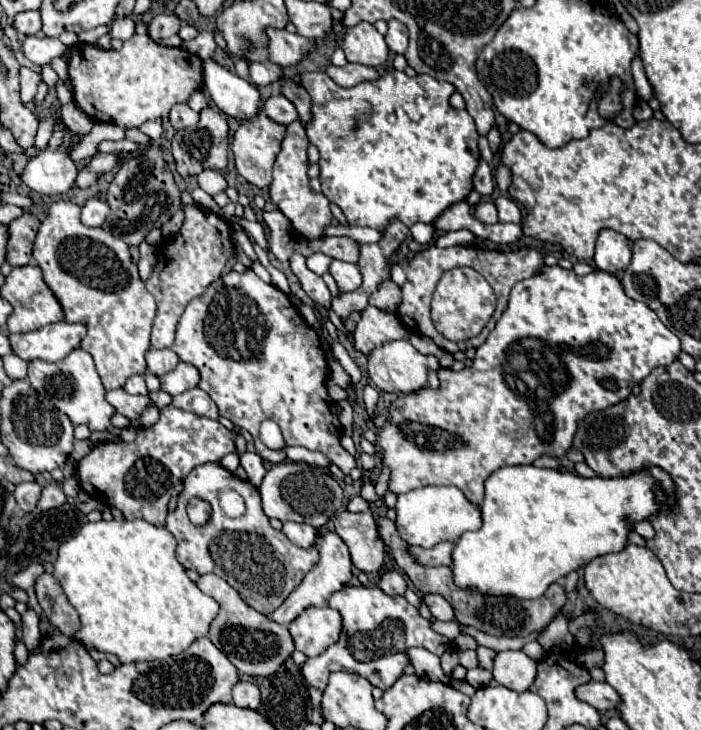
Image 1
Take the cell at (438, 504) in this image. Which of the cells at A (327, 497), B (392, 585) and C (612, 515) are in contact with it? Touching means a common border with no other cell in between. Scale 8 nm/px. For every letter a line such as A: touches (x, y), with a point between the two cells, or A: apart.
A: apart
B: apart
C: touches (473, 530)

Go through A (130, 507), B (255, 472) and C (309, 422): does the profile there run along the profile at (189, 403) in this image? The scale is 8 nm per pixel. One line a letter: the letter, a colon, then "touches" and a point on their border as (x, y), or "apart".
A: touches (194, 413)
B: apart
C: touches (211, 399)

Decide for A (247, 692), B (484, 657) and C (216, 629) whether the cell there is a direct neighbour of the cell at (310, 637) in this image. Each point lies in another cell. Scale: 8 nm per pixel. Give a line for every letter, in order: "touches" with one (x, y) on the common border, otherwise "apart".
A: apart
B: apart
C: touches (291, 637)

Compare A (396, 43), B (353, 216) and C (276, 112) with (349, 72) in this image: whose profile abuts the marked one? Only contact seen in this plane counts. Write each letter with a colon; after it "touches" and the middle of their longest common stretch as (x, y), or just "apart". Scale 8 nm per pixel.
A: apart
B: touches (348, 87)
C: apart

